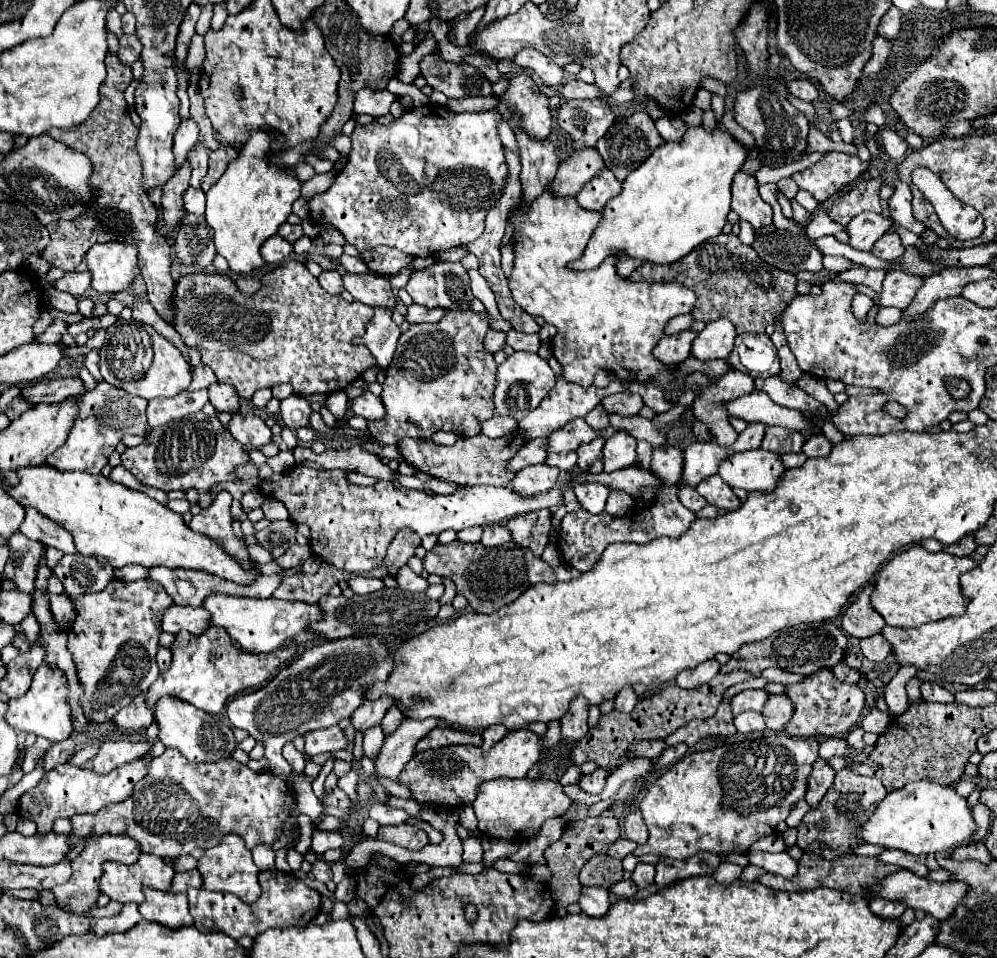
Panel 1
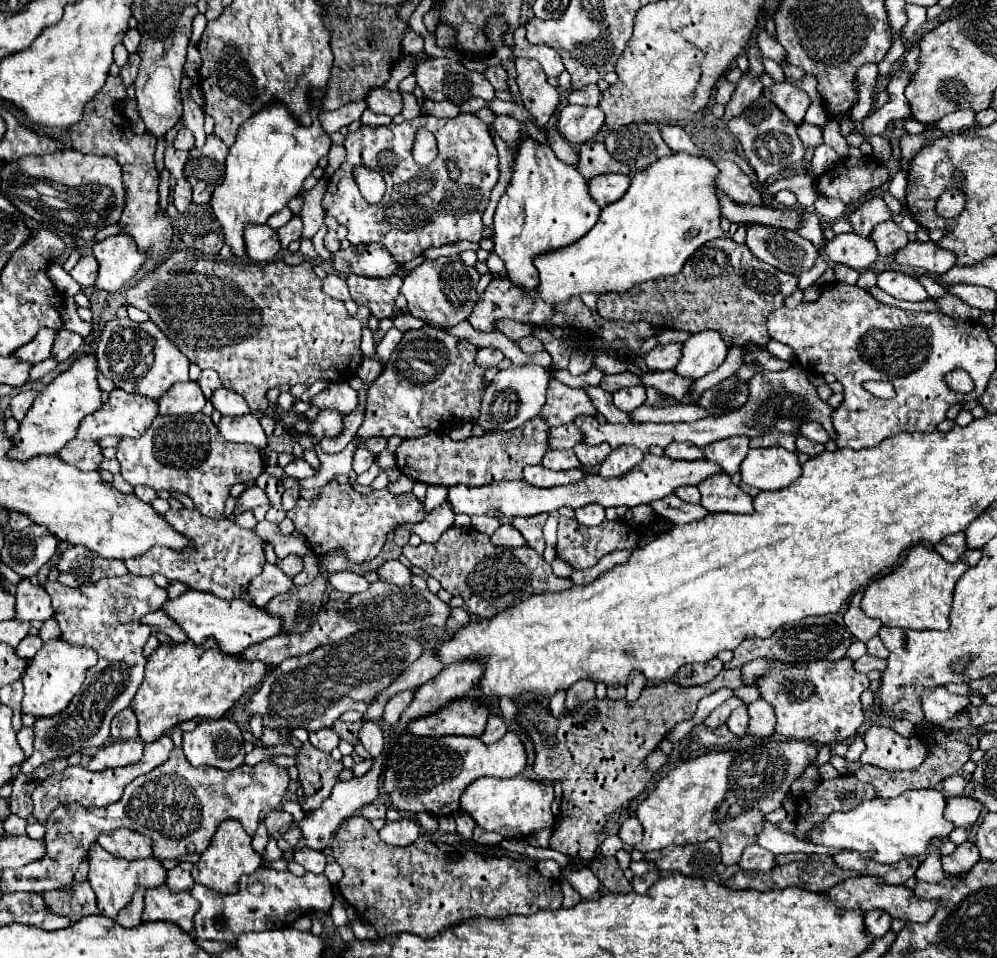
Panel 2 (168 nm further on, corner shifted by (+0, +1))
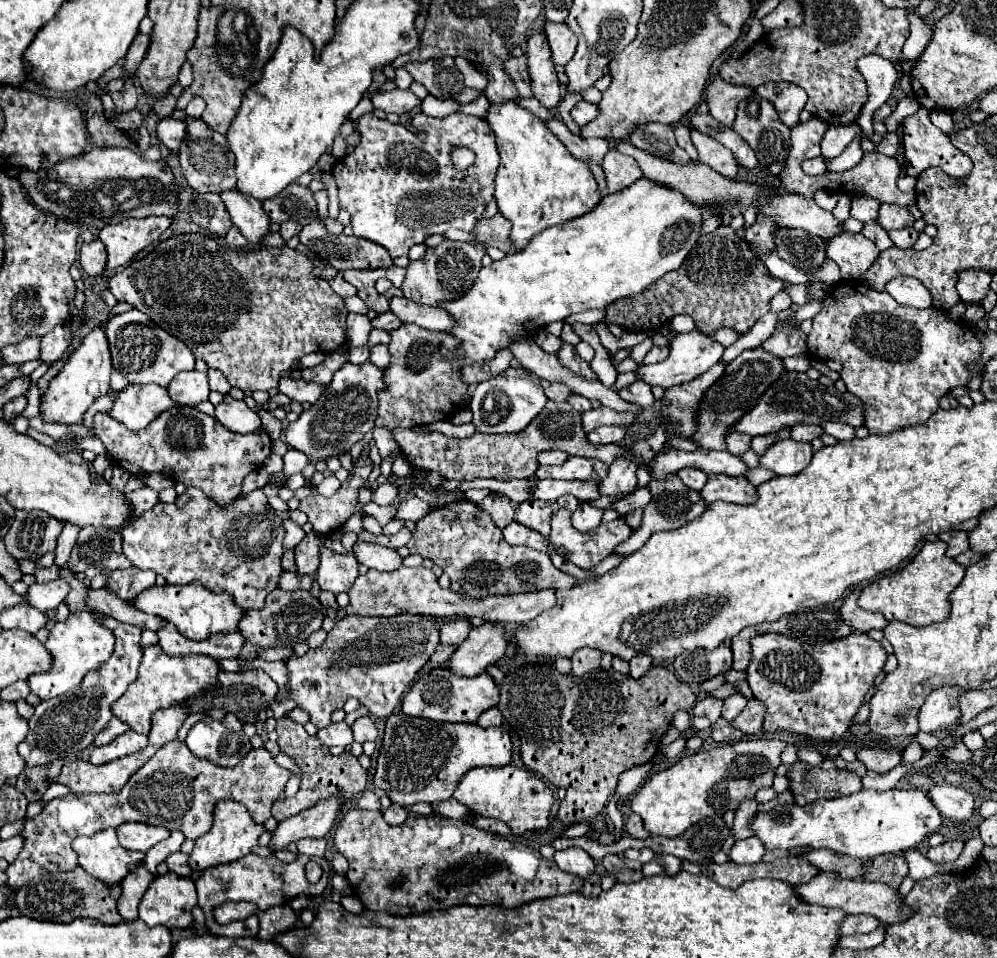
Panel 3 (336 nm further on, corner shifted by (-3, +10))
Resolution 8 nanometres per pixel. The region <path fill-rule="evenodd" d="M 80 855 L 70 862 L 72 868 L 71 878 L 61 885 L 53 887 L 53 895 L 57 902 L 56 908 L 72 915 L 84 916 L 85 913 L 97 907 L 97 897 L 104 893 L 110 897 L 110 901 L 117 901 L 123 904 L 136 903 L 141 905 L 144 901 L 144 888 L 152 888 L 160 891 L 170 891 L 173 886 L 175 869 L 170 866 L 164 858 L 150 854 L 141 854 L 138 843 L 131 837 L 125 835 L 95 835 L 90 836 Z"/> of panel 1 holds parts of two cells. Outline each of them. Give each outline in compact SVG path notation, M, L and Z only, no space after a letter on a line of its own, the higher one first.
M95 835L90 836L80 855L70 862L72 868L71 878L61 885L53 887L53 895L57 902L56 908L72 915L84 916L85 913L97 907L97 897L101 895L100 881L103 875L105 862L119 862L125 865L137 863L141 850L138 843L131 837L125 835Z
M141 854L137 863L133 863L133 865L112 861L105 862L103 871L100 881L101 894L108 895L110 901L117 901L123 904L136 903L137 906L144 901L144 888L170 891L176 872L173 866L170 866L164 858L150 854Z

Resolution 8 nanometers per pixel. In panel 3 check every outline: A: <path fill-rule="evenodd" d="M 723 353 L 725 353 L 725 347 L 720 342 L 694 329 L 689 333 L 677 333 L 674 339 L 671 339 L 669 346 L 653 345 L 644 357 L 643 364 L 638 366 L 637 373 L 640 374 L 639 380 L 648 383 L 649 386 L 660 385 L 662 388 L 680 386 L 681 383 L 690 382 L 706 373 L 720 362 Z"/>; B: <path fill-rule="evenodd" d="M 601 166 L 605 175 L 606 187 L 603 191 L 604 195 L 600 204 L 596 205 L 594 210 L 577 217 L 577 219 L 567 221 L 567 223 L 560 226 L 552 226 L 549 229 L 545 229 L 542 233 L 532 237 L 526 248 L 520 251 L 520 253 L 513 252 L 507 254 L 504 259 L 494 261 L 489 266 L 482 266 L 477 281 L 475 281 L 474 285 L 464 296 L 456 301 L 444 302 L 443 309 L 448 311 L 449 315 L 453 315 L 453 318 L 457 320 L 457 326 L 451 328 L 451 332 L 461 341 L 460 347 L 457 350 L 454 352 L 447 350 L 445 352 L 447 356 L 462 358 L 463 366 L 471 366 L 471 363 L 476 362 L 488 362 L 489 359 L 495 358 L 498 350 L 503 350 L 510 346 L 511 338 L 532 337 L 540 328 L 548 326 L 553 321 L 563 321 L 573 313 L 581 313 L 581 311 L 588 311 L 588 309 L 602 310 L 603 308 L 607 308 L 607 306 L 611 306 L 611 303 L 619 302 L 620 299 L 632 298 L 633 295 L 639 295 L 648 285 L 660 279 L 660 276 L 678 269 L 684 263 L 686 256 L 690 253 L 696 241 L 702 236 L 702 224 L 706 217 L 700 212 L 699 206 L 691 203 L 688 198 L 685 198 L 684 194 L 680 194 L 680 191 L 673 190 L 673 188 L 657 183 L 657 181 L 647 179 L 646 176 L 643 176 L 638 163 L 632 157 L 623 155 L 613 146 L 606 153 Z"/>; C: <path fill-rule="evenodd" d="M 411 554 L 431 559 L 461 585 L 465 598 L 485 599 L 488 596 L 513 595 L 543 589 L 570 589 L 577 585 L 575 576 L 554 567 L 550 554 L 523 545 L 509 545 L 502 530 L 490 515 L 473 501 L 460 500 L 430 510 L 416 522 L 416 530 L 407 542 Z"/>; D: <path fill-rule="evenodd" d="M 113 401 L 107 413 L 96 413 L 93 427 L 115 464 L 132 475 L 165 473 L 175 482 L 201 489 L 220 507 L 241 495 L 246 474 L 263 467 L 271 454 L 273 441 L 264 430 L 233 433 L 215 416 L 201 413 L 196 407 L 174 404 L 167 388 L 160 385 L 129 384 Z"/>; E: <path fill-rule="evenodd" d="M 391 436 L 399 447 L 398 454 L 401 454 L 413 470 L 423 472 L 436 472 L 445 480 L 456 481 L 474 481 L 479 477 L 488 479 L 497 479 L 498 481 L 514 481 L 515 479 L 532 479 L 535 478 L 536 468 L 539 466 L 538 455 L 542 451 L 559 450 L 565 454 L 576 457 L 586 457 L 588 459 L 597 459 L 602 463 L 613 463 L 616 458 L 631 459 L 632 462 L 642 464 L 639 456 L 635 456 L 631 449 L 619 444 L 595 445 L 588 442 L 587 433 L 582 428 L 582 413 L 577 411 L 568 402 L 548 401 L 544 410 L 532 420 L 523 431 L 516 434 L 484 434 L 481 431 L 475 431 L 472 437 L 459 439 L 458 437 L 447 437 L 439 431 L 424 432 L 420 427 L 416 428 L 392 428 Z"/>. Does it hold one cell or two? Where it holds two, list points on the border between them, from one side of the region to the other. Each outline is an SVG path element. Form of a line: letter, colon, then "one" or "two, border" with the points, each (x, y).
A: two, border (669, 345), (669, 353), (662, 360), (652, 364), (643, 364)
B: two, border (642, 176), (622, 190), (604, 194)
C: one
D: two, border (175, 404), (137, 430), (132, 430), (106, 413)
E: one

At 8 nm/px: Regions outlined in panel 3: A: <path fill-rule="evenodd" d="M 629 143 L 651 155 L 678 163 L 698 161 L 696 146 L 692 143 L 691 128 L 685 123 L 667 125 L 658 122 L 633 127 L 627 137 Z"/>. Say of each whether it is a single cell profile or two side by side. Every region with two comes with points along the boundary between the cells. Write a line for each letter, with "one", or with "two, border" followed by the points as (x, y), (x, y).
A: two, border (673, 126), (672, 131), (675, 142), (691, 159)

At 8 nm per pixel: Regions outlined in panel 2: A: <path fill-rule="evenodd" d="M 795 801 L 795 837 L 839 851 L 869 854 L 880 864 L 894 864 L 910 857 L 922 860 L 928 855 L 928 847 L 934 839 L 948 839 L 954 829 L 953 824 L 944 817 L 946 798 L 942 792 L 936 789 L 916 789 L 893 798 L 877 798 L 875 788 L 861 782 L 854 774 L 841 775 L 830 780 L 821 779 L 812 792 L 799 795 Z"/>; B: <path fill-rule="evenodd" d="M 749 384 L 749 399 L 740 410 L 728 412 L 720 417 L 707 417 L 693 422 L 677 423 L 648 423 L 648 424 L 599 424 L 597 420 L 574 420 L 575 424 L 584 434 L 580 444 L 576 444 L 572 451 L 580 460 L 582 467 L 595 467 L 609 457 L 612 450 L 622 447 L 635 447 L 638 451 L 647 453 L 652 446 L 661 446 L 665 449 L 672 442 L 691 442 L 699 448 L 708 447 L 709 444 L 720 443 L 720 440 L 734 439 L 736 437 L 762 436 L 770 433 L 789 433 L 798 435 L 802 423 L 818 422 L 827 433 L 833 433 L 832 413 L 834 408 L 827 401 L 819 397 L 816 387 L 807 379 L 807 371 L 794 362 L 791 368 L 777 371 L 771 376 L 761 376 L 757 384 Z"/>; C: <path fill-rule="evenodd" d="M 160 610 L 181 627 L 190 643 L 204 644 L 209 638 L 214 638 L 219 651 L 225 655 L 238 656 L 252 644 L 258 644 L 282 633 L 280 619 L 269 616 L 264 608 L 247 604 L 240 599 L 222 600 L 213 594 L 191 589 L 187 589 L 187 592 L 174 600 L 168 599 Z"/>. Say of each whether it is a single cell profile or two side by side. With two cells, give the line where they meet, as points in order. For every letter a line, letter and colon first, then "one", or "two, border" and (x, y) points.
A: two, border (876, 797), (865, 799), (848, 810), (832, 811), (817, 825), (814, 825), (803, 837)
B: two, border (582, 442), (596, 444), (604, 441), (612, 449)
C: one

